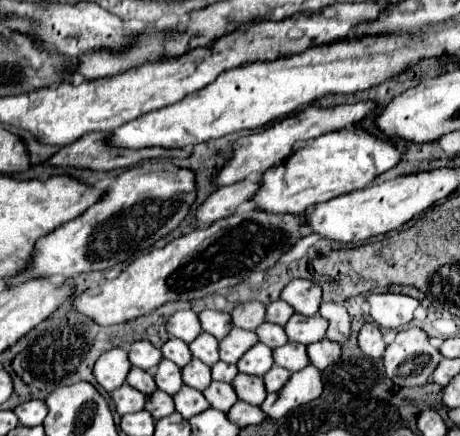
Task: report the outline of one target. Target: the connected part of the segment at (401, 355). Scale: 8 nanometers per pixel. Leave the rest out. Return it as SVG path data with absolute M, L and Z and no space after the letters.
M422 328L400 330L384 352L386 374L398 386L426 384L440 360L440 350L430 344L430 336Z

